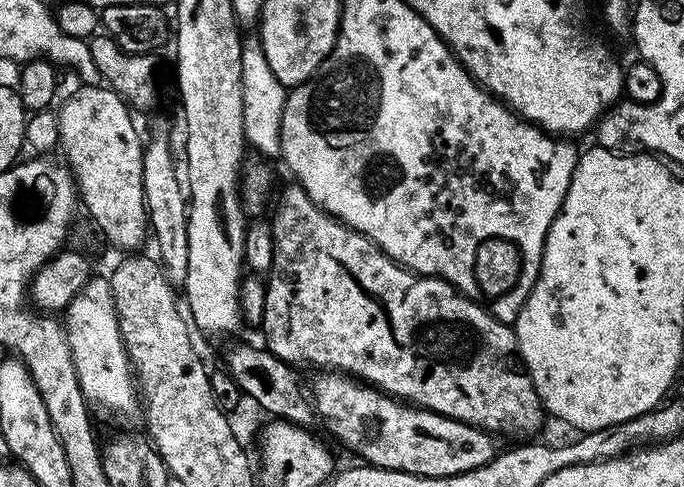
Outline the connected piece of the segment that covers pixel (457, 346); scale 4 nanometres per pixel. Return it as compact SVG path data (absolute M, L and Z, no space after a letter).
M295 182L289 184L289 188L281 194L280 201L276 204L276 217L270 220L274 241L274 275L271 277L271 279L273 278L272 284L270 280L267 285L266 310L262 325L264 336L268 339L266 341L268 351L293 366L300 366L300 363L317 364L317 369L320 370L335 370L357 377L401 401L413 406L429 408L440 416L448 416L451 420L461 420L463 424L483 428L485 432L493 434L505 432L508 436L528 438L531 437L528 436L531 432L536 432L543 426L544 420L546 421L544 404L517 353L516 333L509 325L504 324L501 320L495 320L483 304L476 303L473 297L465 296L463 292L448 281L441 280L439 276L421 276L409 272L404 265L397 264L396 261L389 258L373 240L369 240L361 232L349 228L347 224L343 224L329 212L323 212L310 198L310 194L306 194L302 185Z

